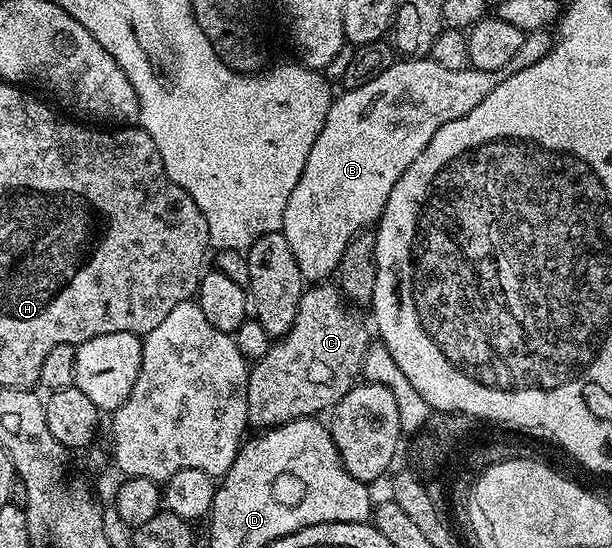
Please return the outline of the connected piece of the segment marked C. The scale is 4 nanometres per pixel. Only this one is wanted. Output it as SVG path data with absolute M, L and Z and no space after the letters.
M317 282L306 287L289 333L270 343L273 345L258 358L257 365L249 368L247 418L250 429L277 428L292 420L320 417L358 383L360 376L357 375L369 352L371 328L353 308L356 307L341 295L336 283Z

